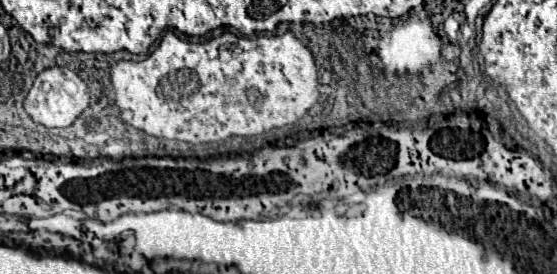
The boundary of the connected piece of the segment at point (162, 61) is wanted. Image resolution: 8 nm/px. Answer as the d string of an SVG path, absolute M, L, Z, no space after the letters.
M173 32L163 34L159 48L147 56L143 62L117 62L111 68L111 84L115 90L115 104L121 110L121 118L151 134L157 138L167 138L167 140L185 140L191 144L203 144L203 142L221 142L229 136L257 136L263 132L269 132L273 128L281 128L285 124L293 124L295 120L299 120L317 100L319 100L319 90L317 90L317 68L315 68L315 60L311 56L311 52L291 34L285 32L283 36L253 36L253 38L243 38L243 36L235 36L231 32L225 32L221 36L211 38L209 42L185 42L181 38L177 38Z

